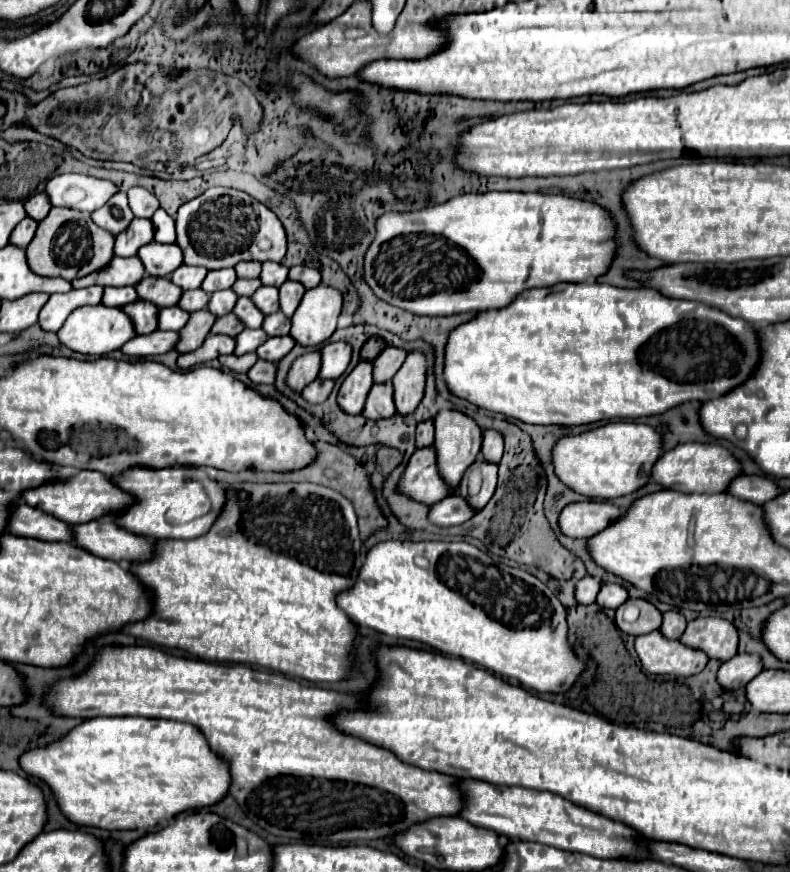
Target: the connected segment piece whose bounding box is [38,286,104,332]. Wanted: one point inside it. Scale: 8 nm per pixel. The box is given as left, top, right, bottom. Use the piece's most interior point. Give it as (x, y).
(56, 310)

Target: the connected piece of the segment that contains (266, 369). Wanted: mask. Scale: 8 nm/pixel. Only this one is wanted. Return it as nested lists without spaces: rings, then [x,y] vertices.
[[[258,360],[250,370],[248,370],[248,378],[254,384],[272,384],[276,376],[276,364],[274,362],[266,362],[266,360]]]

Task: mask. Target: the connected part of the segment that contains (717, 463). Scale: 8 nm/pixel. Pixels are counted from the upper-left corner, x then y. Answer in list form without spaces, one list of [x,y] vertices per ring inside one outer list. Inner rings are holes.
[[[680,444],[656,460],[652,466],[650,478],[670,490],[678,490],[684,494],[714,494],[714,492],[724,492],[734,476],[740,474],[740,464],[736,458],[722,446],[710,446],[710,444]]]

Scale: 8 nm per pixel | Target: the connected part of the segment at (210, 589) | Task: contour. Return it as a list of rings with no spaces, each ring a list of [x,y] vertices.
[[[242,482],[240,490],[226,488],[224,508],[220,510],[212,528],[198,538],[192,540],[154,540],[154,554],[144,562],[132,562],[128,570],[150,590],[152,596],[152,614],[140,622],[128,622],[122,632],[160,644],[168,648],[184,650],[200,660],[212,662],[236,662],[236,664],[254,664],[262,668],[270,668],[294,678],[306,678],[310,682],[336,682],[346,676],[348,670],[348,652],[356,634],[354,622],[336,606],[336,594],[354,584],[358,570],[362,566],[360,552],[360,536],[352,502],[342,496],[338,490],[312,484],[312,482],[280,482],[280,484],[256,484]]]

